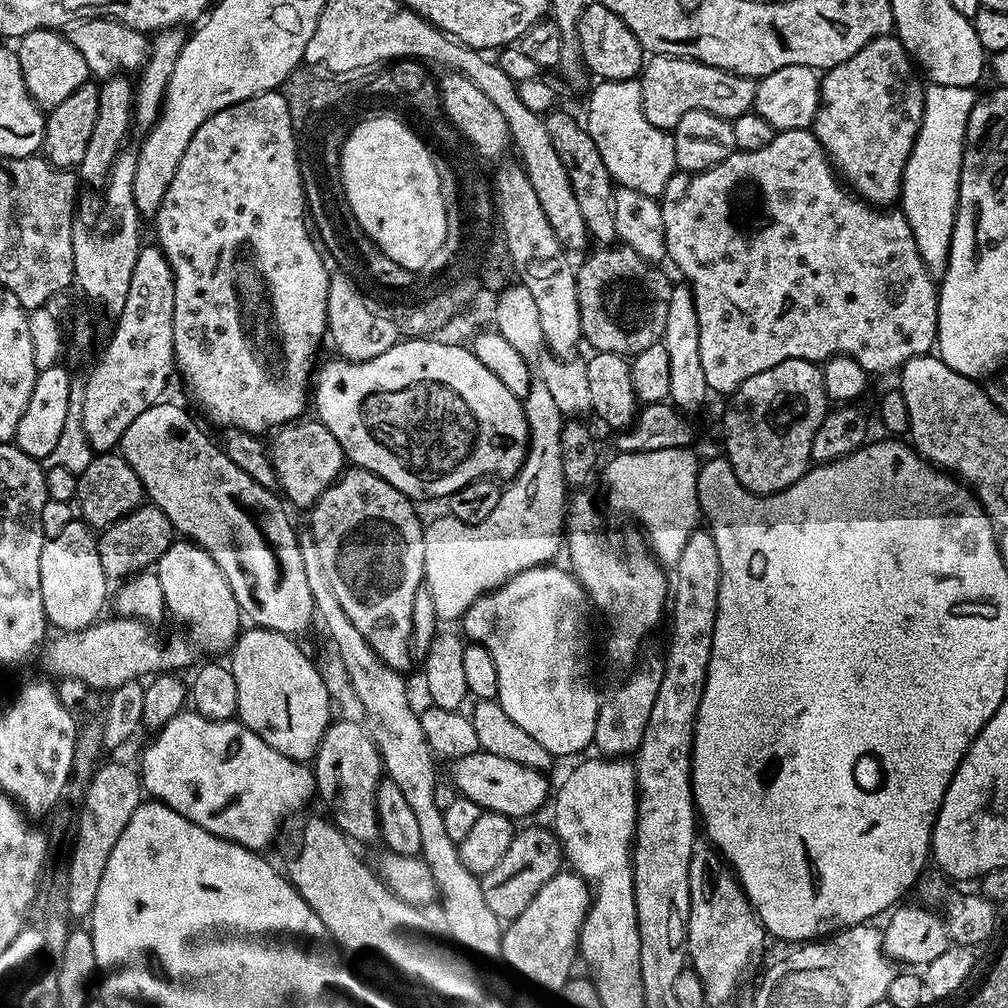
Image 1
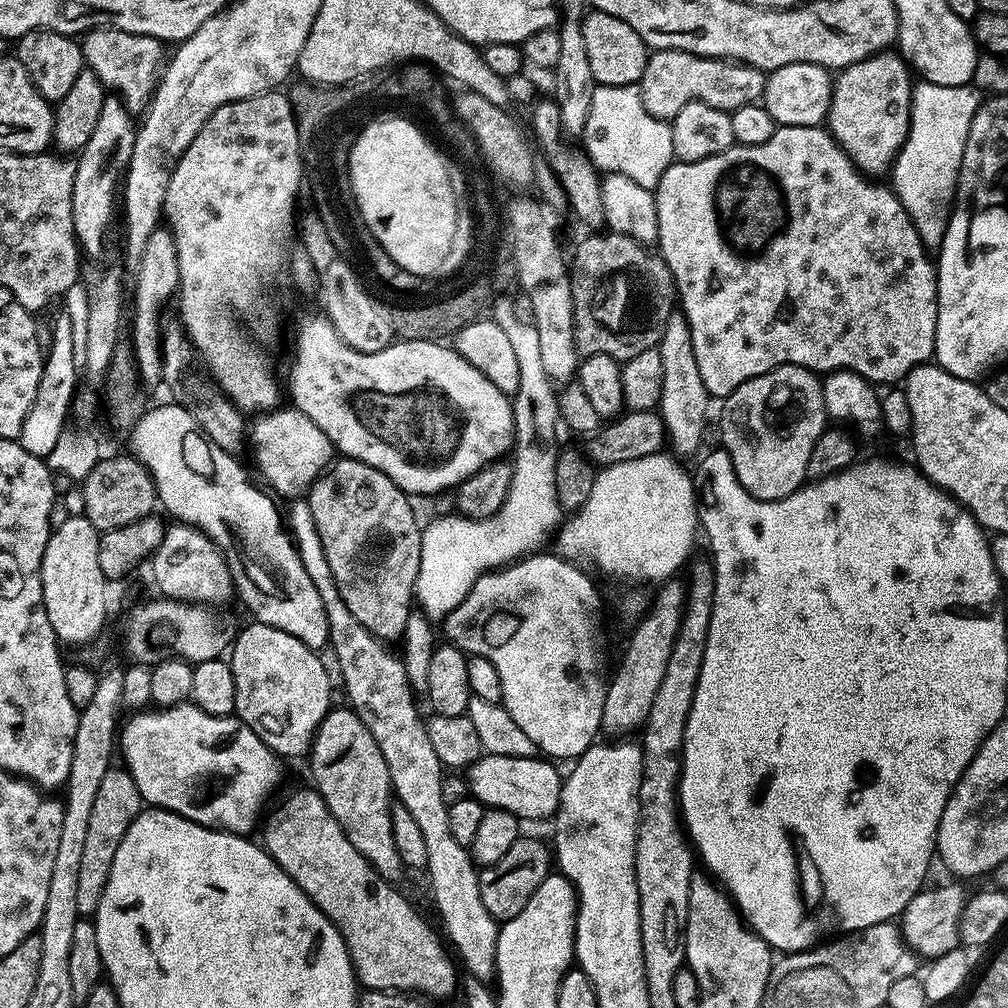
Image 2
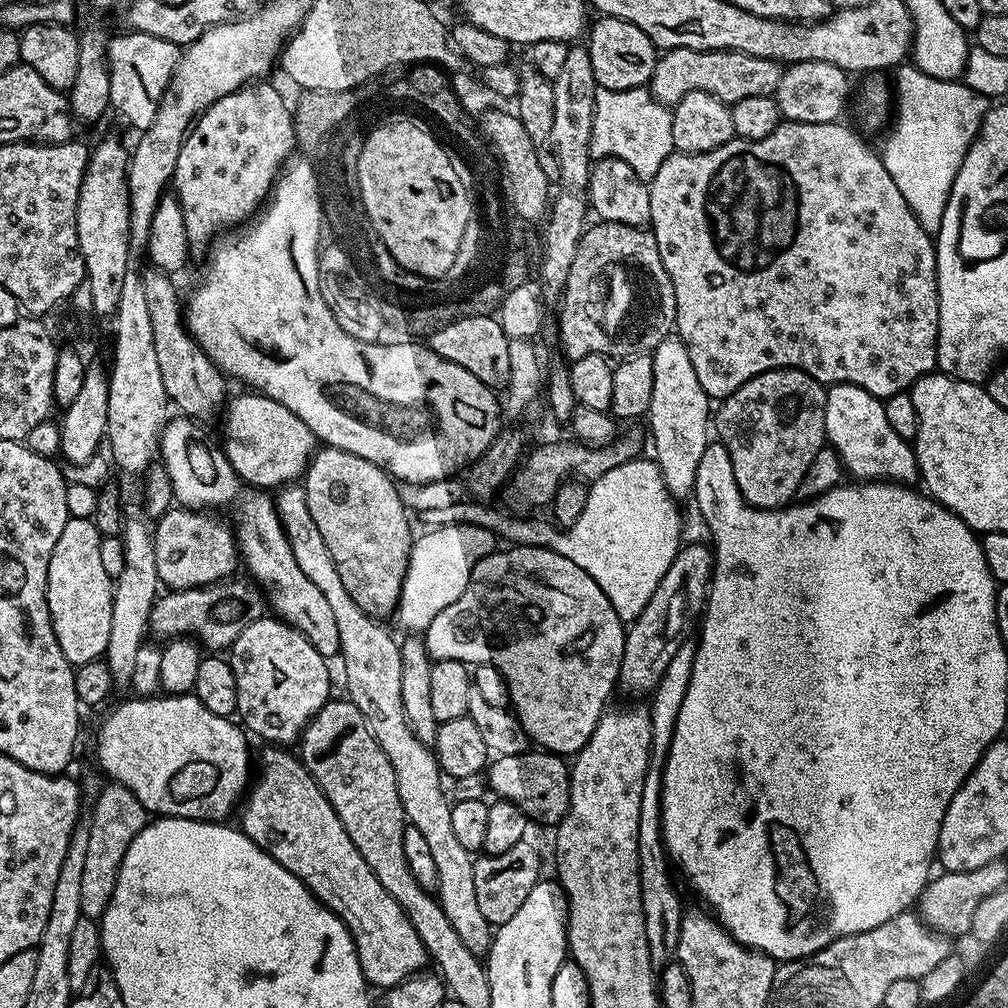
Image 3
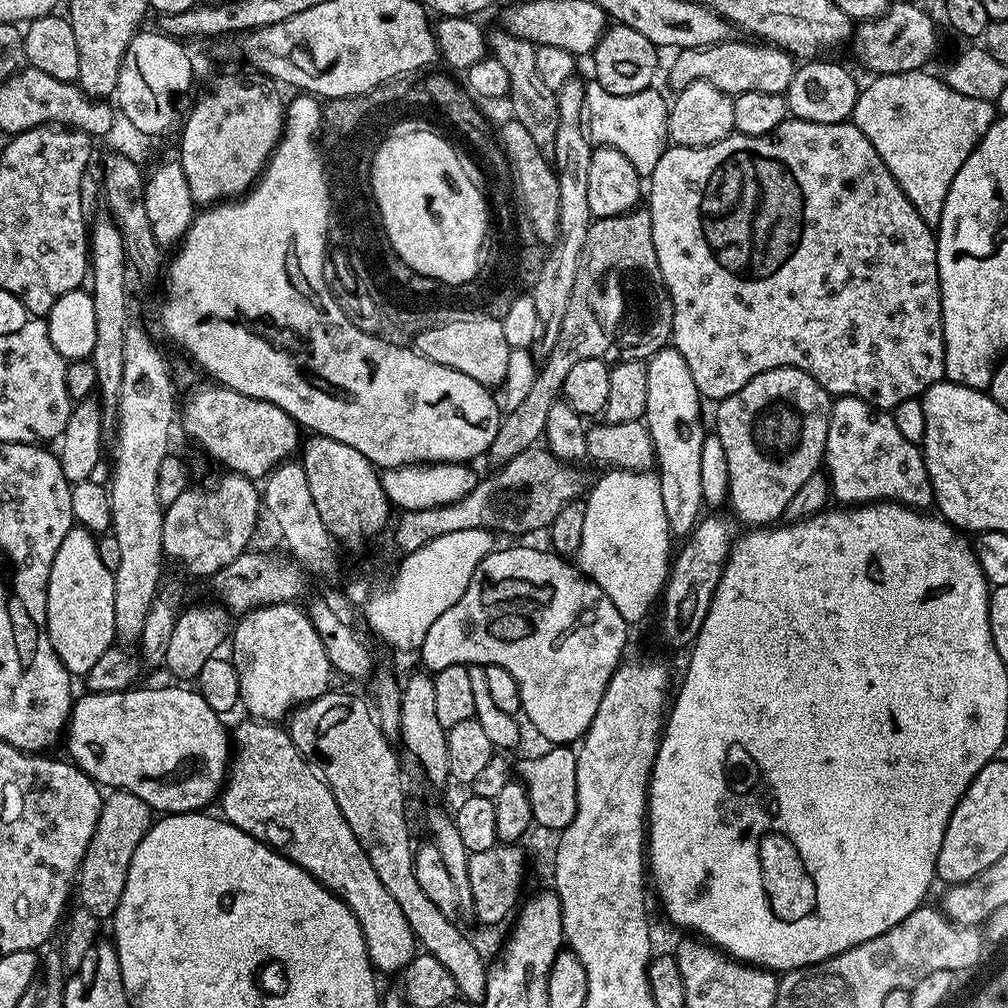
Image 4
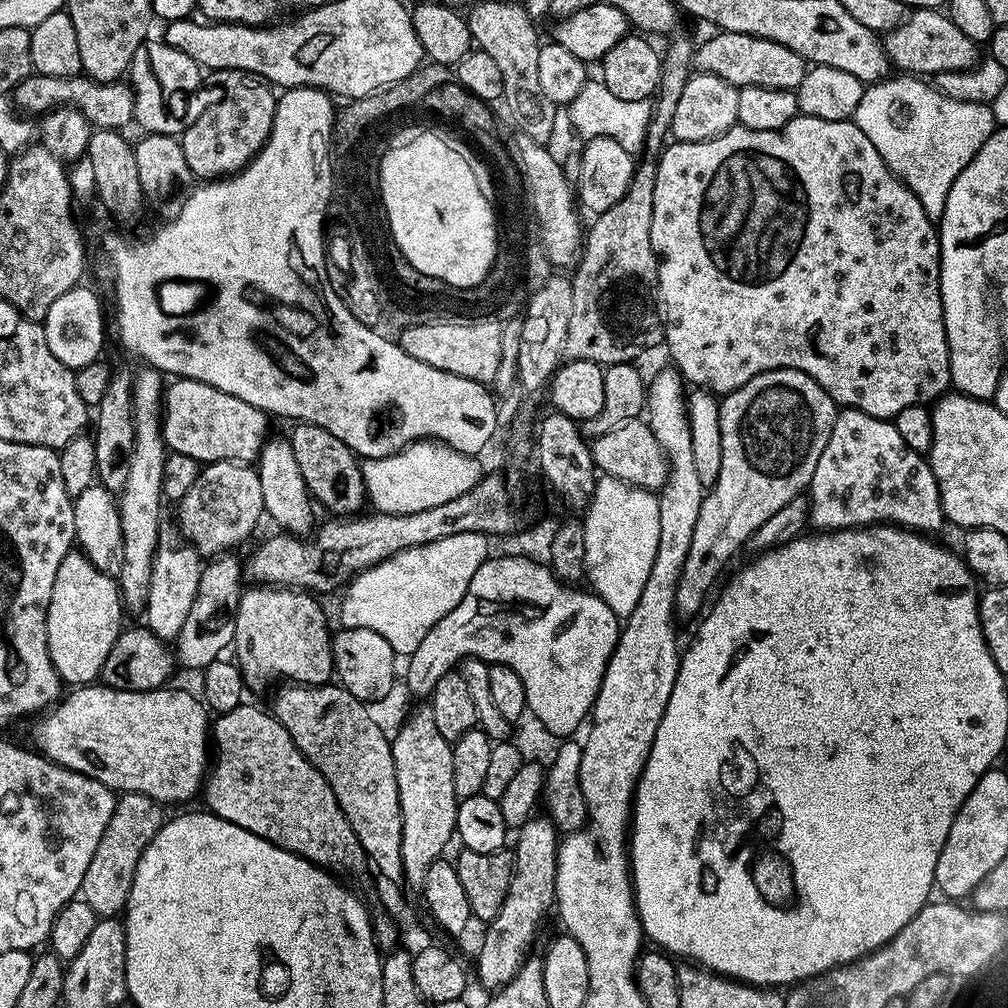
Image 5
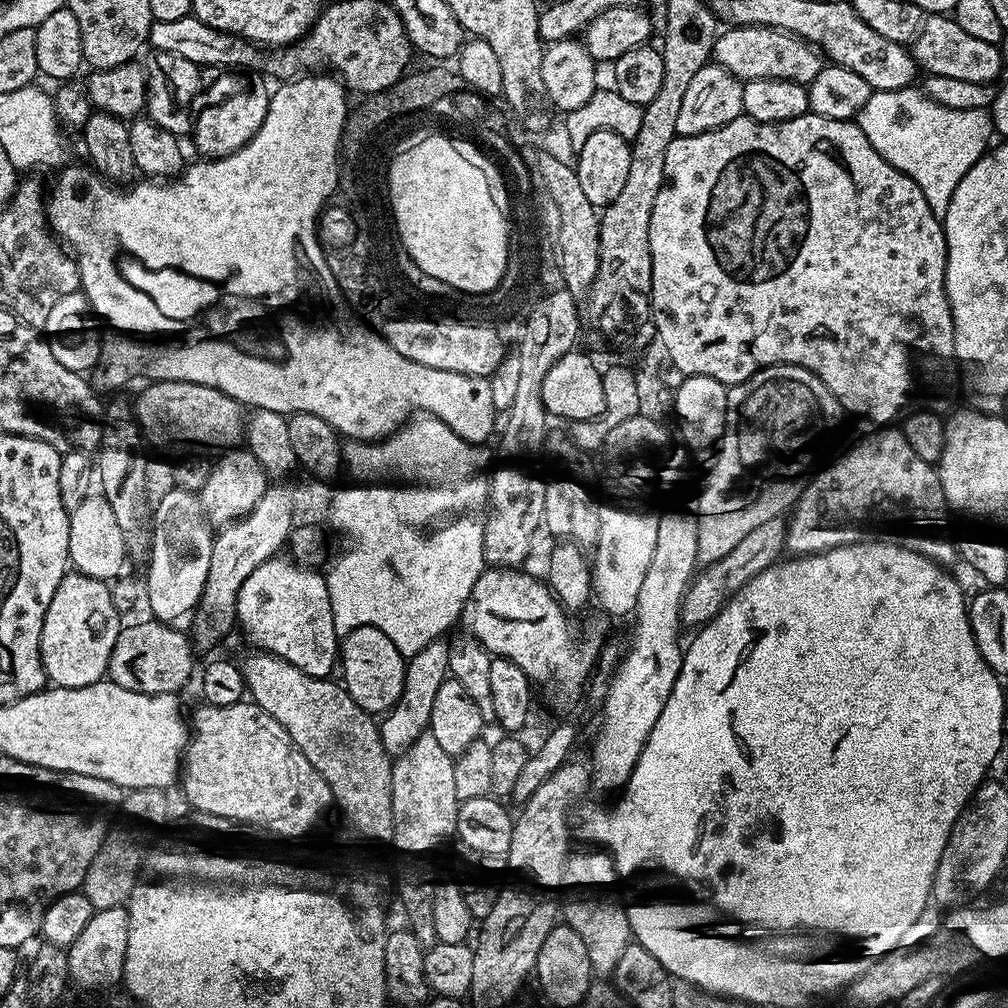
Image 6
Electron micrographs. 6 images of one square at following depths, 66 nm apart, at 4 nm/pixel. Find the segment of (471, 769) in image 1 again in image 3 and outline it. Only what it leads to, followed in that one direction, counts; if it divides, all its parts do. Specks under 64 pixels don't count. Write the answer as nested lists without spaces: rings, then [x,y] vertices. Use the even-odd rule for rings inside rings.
[[[529,750],[521,756],[498,756],[489,763],[486,779],[489,789],[496,792],[499,799],[517,804],[529,821],[548,824],[552,816],[554,820],[568,813],[570,764],[563,755],[547,750]]]

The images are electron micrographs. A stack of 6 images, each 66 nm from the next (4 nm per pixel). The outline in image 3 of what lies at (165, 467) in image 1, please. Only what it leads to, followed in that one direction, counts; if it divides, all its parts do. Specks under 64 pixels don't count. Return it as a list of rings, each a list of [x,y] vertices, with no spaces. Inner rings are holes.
[[[191,418],[169,419],[164,425],[164,430],[160,434],[160,447],[158,449],[159,459],[164,465],[166,474],[170,474],[170,486],[172,494],[177,505],[185,508],[194,508],[197,510],[220,510],[227,504],[232,504],[236,500],[236,524],[234,523],[234,535],[236,538],[236,550],[239,559],[248,569],[247,575],[255,580],[264,593],[264,599],[267,607],[272,608],[277,617],[283,619],[285,624],[291,624],[293,628],[303,632],[304,637],[322,654],[325,658],[332,658],[340,651],[340,639],[338,638],[338,622],[334,622],[334,614],[330,611],[330,606],[326,602],[326,597],[322,595],[322,590],[302,574],[302,569],[298,567],[298,562],[294,562],[294,550],[290,550],[290,542],[284,533],[284,527],[280,524],[280,519],[276,513],[276,506],[273,497],[264,490],[244,490],[242,481],[237,476],[234,466],[226,458],[223,447],[219,443],[211,444],[204,437],[204,432],[199,423]]]

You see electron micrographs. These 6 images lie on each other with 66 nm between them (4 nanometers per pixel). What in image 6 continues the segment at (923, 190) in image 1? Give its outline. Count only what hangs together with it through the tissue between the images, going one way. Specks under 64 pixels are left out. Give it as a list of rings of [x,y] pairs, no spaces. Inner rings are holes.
[[[916,86],[899,88],[898,90],[886,90],[885,92],[873,92],[872,97],[862,106],[858,117],[858,123],[862,134],[902,174],[906,174],[922,190],[922,195],[934,210],[934,214],[943,217],[950,206],[950,198],[954,198],[954,190],[958,190],[958,182],[966,178],[966,170],[982,158],[993,143],[994,129],[992,127],[991,111],[985,109],[951,109],[950,106],[940,105]]]

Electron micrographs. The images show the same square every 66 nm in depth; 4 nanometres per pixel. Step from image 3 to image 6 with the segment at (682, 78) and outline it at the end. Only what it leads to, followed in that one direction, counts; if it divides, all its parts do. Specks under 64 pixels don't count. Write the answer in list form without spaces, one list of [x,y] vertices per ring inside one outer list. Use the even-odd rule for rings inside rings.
[[[728,26],[717,35],[712,47],[712,60],[721,64],[739,80],[754,78],[778,78],[786,82],[798,82],[805,86],[826,67],[825,57],[820,49],[807,44],[800,36],[779,32],[766,26]]]

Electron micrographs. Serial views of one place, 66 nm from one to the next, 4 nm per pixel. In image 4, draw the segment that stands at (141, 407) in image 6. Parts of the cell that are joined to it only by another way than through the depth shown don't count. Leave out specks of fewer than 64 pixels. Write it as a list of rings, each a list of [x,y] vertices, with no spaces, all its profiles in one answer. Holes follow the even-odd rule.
[[[197,387],[185,404],[183,401],[178,412],[178,424],[218,463],[225,464],[228,472],[236,472],[256,482],[267,476],[277,464],[291,461],[295,452],[297,455],[302,444],[302,429],[290,414],[286,414],[286,410],[274,406],[274,402],[238,394],[233,388],[211,387]]]

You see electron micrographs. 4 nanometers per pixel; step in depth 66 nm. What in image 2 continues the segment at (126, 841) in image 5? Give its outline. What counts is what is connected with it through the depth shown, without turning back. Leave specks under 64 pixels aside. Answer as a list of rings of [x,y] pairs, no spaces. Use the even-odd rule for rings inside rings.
[[[109,767],[106,778],[102,778],[98,794],[94,797],[90,827],[86,833],[86,846],[83,847],[82,864],[78,866],[78,910],[81,917],[95,917],[98,902],[102,898],[102,890],[106,890],[106,878],[110,874],[110,866],[114,863],[114,854],[118,851],[126,830],[130,830],[130,822],[134,822],[134,818],[141,811],[140,791],[132,775],[123,767]]]

